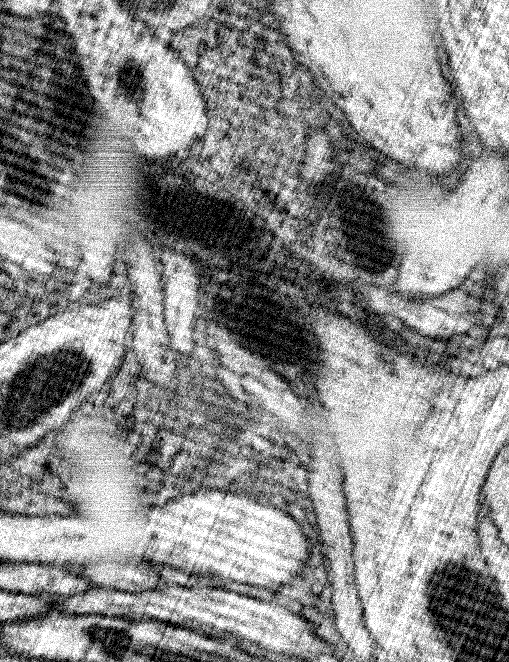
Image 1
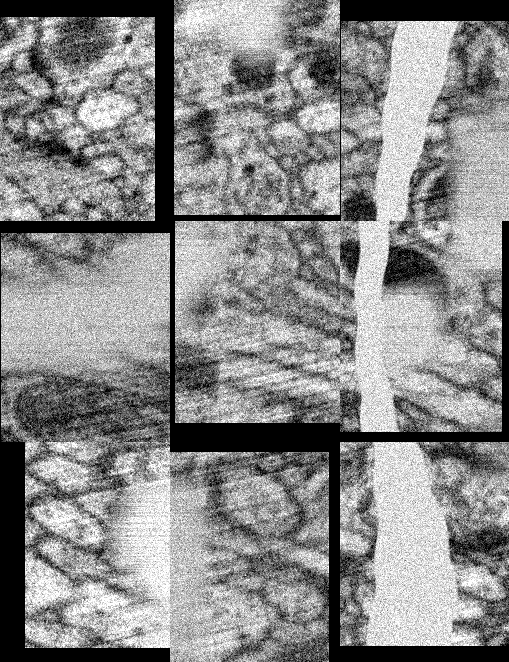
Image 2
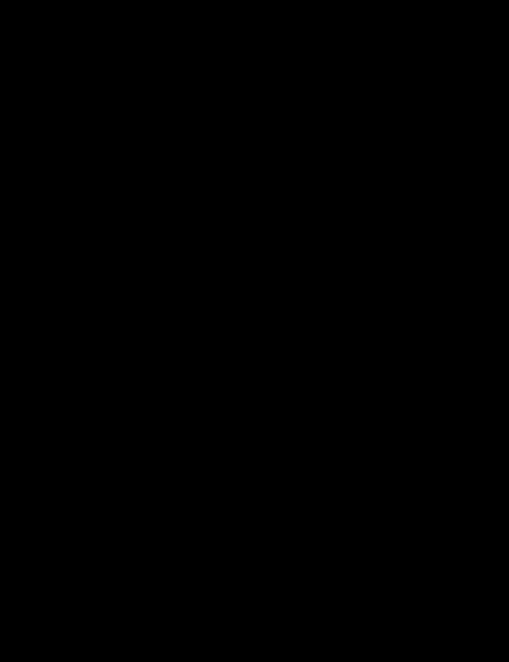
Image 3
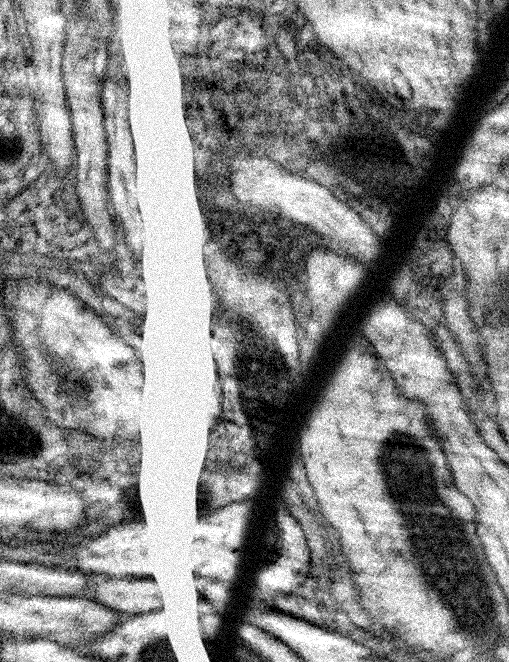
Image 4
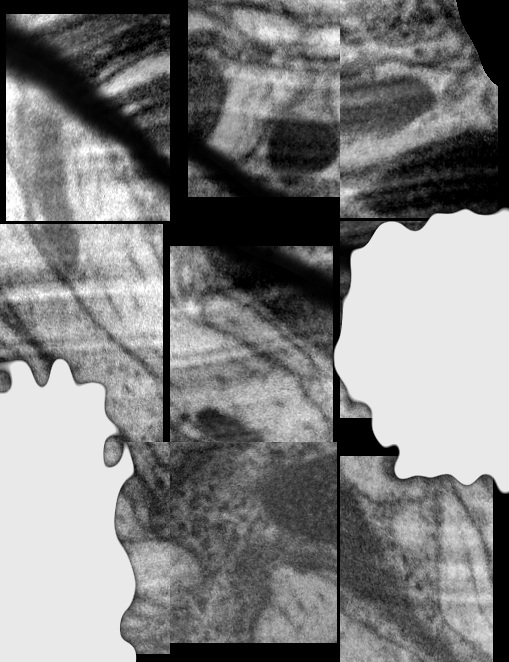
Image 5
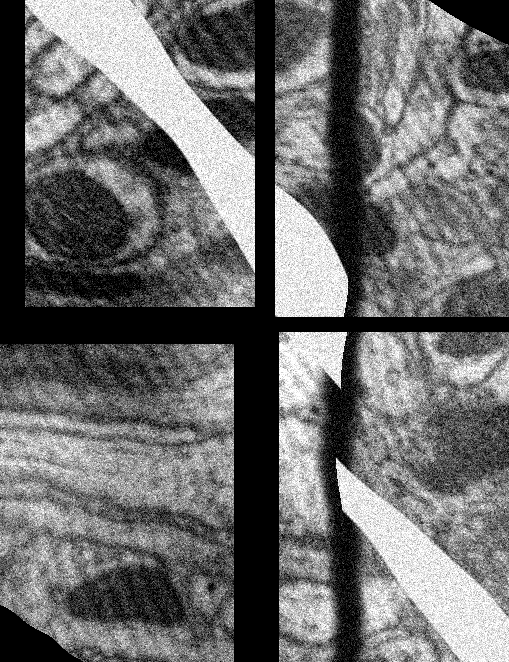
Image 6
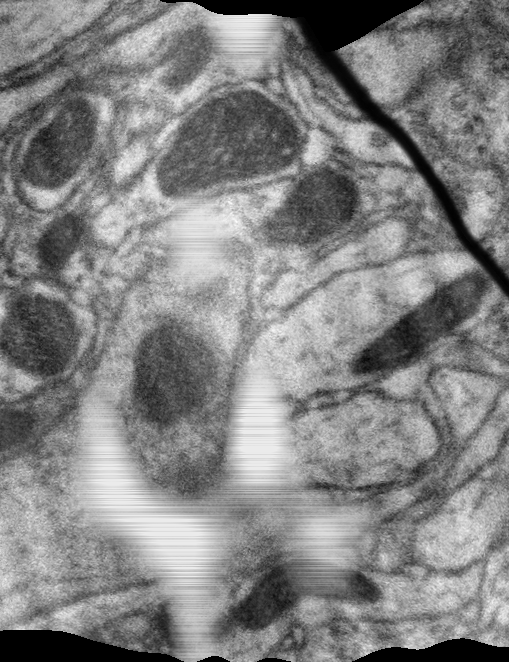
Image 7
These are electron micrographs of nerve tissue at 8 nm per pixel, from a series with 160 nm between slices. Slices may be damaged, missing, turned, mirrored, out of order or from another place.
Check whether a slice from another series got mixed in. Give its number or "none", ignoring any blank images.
2

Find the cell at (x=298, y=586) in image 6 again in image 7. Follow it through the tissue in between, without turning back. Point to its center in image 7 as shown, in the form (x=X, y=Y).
(x=467, y=525)

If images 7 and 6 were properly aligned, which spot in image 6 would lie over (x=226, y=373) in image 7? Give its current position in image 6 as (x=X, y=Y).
(x=220, y=373)

